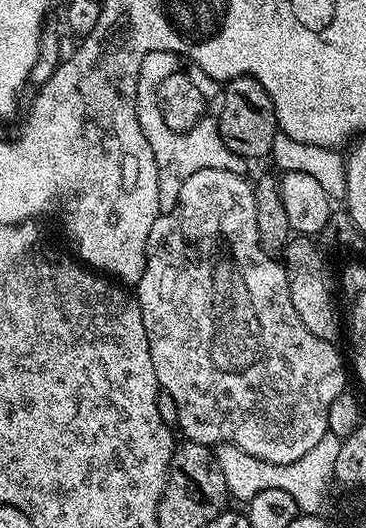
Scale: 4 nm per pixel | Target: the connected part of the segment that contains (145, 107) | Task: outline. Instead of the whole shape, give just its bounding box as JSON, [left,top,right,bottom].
[134,51,218,212]

